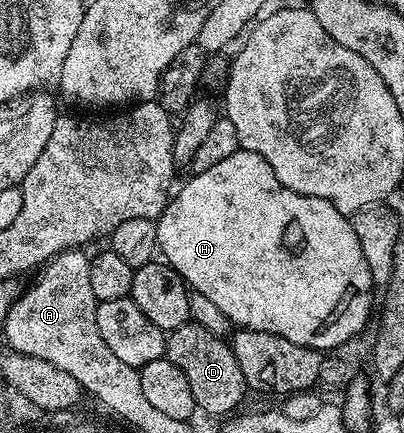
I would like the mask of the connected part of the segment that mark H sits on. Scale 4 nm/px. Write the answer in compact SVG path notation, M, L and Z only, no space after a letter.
M243 150L230 154L218 166L210 166L210 170L197 172L171 197L164 213L156 220L158 230L158 252L168 265L172 267L188 283L192 292L210 298L221 308L222 314L240 328L249 328L259 332L278 334L290 342L298 342L298 346L315 348L317 350L331 350L345 344L348 340L355 340L360 331L368 324L368 315L373 315L372 292L374 285L370 266L366 264L366 254L362 254L362 242L358 242L358 234L354 234L354 226L349 217L342 215L330 202L313 196L303 196L278 182L278 174L270 170L270 162L253 152Z

